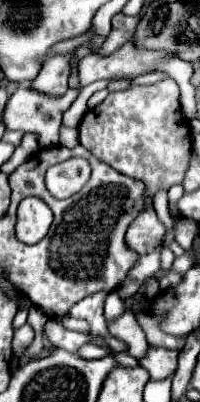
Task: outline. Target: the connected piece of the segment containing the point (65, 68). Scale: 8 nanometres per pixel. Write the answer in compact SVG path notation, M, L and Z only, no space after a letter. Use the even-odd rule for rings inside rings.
M75 51L69 53L57 53L55 57L49 57L43 63L43 69L39 71L39 77L31 83L33 89L39 89L41 93L49 95L63 95L69 87L69 77L71 77L71 61L75 59Z

